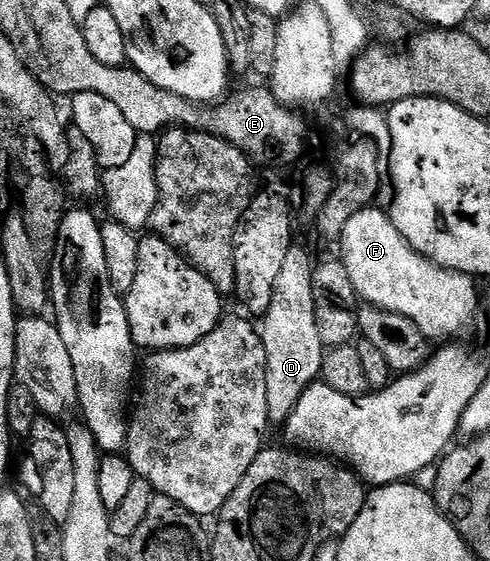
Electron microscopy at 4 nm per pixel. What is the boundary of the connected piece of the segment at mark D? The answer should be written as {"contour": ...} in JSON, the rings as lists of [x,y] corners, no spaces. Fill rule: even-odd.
{"contour":[[[290,246],[288,258],[280,269],[280,278],[276,280],[272,305],[268,305],[265,315],[260,319],[260,334],[266,354],[266,417],[271,424],[285,425],[292,409],[296,409],[296,401],[304,397],[311,385],[319,382],[322,373],[324,348],[320,341],[320,329],[316,329],[312,289],[315,262],[315,256],[310,256],[304,248]]]}

